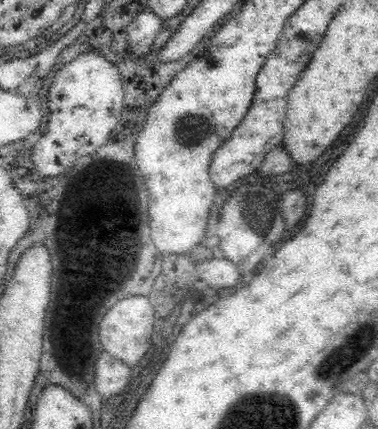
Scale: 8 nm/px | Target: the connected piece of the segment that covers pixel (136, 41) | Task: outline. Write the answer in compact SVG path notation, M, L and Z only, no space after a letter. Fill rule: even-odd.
M151 10L140 12L134 22L128 26L128 46L132 56L142 58L150 52L158 32L162 30L163 20L158 18Z

